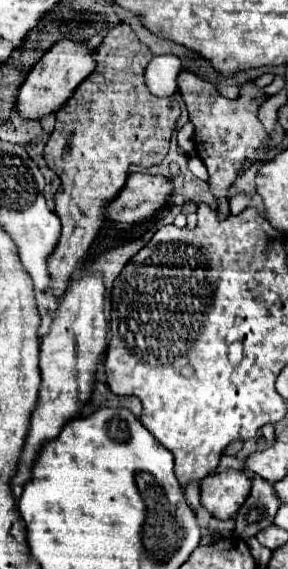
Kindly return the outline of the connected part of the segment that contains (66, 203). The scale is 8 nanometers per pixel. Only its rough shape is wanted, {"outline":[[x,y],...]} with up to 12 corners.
{"outline":[[131,26],[57,110],[45,146],[65,292],[125,186],[159,164],[179,118],[147,92]]}

